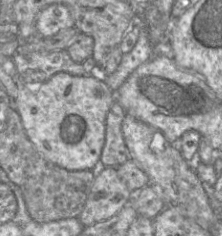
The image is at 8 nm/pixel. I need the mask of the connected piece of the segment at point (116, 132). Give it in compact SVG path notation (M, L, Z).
M117 101L110 107L106 117L105 144L100 163L108 167L118 167L130 159L122 133L122 122L127 113Z

